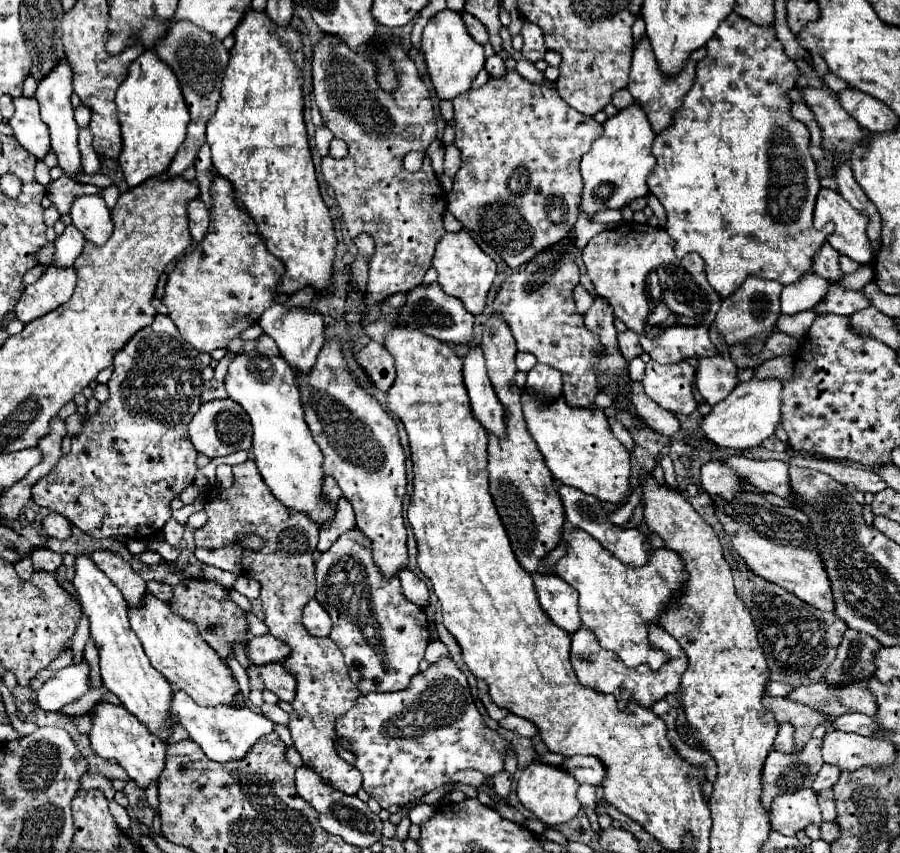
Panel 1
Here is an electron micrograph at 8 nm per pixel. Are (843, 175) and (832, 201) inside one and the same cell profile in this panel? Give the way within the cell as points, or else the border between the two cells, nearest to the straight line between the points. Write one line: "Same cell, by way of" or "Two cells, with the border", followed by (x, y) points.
Two cells, with the border (837, 190), (854, 209), (858, 209), (858, 211), (868, 216), (867, 236), (872, 244), (874, 253)

